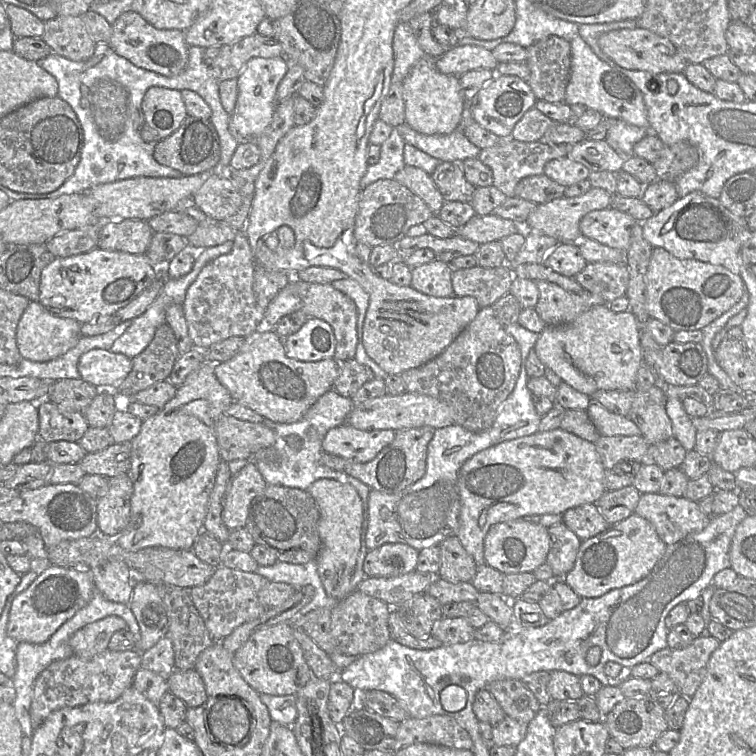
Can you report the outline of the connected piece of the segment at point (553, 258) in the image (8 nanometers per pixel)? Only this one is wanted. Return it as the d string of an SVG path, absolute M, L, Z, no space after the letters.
M572 242L559 243L547 254L543 263L555 272L571 278L575 278L587 265L578 243Z

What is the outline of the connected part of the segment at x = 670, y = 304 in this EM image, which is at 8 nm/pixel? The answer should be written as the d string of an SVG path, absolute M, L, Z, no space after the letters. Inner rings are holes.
M653 248L645 275L646 309L651 318L668 325L675 332L702 330L736 304L744 291L745 284L741 276L724 266L695 259L680 259L664 248Z

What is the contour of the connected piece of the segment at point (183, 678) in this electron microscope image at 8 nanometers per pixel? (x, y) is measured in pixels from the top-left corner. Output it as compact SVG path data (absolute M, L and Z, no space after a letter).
M174 670L167 678L168 690L188 708L198 707L206 701L206 690L201 676L194 670Z

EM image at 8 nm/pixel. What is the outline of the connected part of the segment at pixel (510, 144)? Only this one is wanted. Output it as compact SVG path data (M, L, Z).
M508 138L496 146L481 149L477 158L491 169L492 185L507 197L513 197L519 181L529 176L544 174L545 165L553 159L568 156L570 146L548 144L544 141L522 142Z

